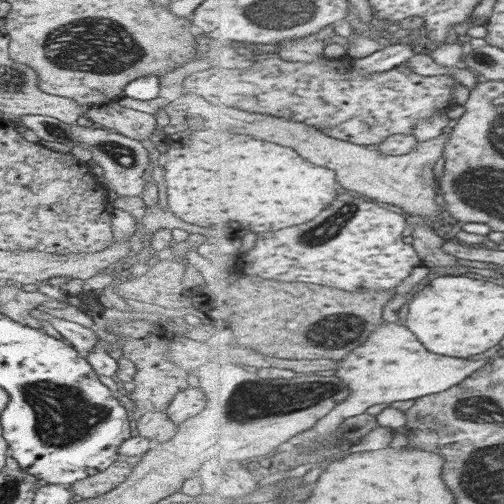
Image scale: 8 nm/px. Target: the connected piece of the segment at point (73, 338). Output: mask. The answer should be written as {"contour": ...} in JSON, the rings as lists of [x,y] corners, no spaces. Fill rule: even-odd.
{"contour":[[[33,308],[29,313],[36,321],[46,320],[46,322],[51,323],[59,336],[69,342],[69,345],[74,348],[80,358],[85,359],[97,346],[97,340],[95,340],[92,328],[83,328],[83,326],[75,322],[53,318],[48,313],[36,308]]]}

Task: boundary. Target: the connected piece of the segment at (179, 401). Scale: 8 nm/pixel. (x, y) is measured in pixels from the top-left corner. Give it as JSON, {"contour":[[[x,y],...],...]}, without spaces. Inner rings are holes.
{"contour":[[[196,381],[172,397],[165,413],[169,419],[178,424],[187,417],[198,417],[207,407],[207,403],[208,396],[201,382]]]}

